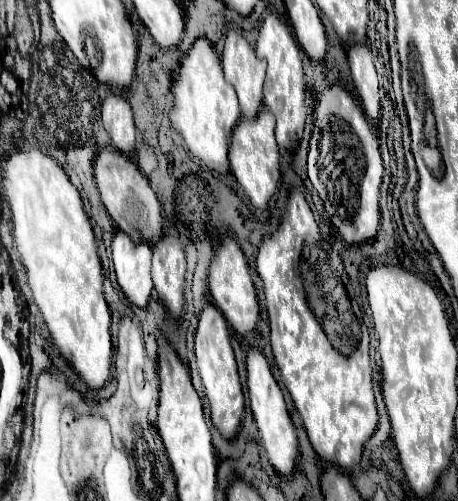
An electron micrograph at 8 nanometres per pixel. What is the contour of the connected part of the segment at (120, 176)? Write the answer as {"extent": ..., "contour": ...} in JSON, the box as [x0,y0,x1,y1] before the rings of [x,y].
{"extent":[94,148,164,242],"contour":[[[104,148],[94,160],[94,174],[98,190],[102,194],[102,202],[116,226],[126,232],[134,242],[156,242],[164,232],[162,206],[154,190],[150,188],[148,178],[138,170],[138,166],[130,158],[118,156],[114,148]]]}

